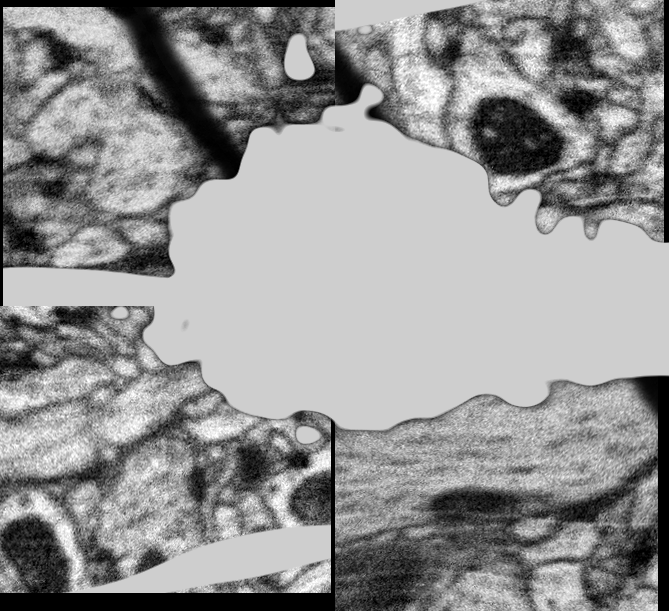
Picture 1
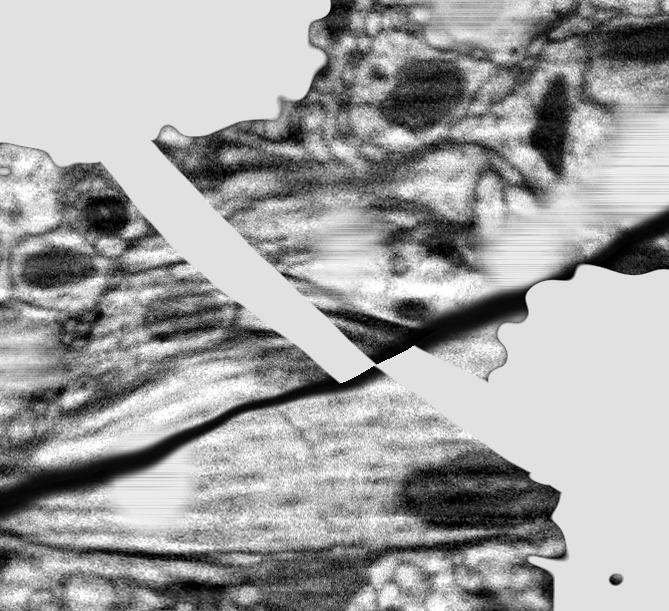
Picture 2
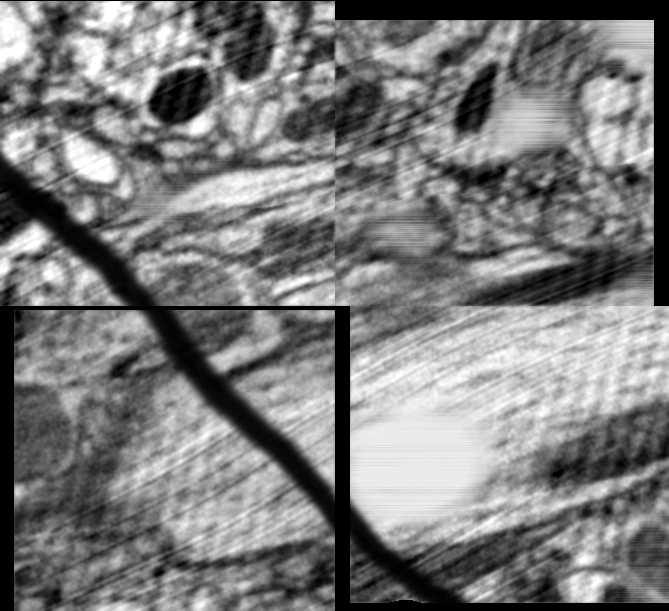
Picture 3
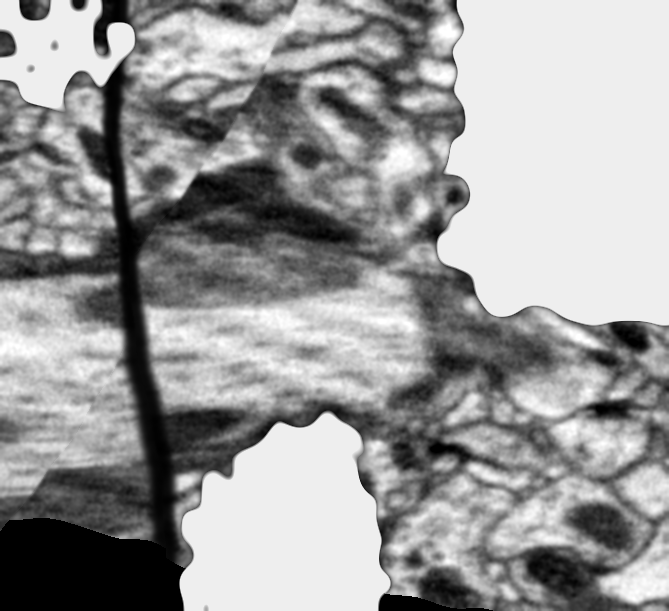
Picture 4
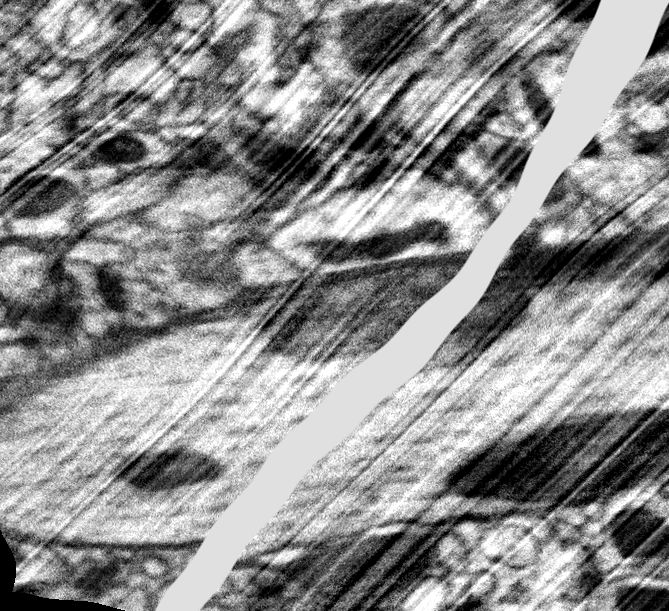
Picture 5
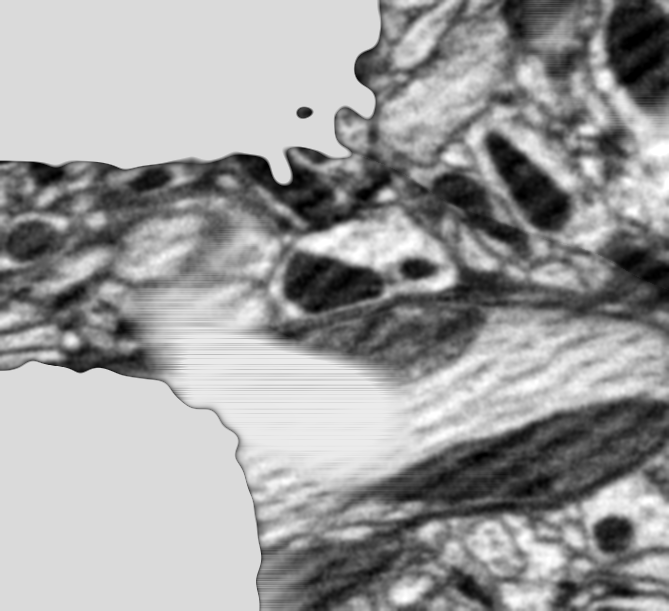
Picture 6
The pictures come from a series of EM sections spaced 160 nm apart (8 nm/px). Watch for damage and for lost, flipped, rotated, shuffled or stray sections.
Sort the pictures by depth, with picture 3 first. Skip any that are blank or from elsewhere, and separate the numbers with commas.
3, 2, 5, 6, 4, 1

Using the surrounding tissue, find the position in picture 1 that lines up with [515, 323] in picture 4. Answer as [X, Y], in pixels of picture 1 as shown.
[474, 77]

